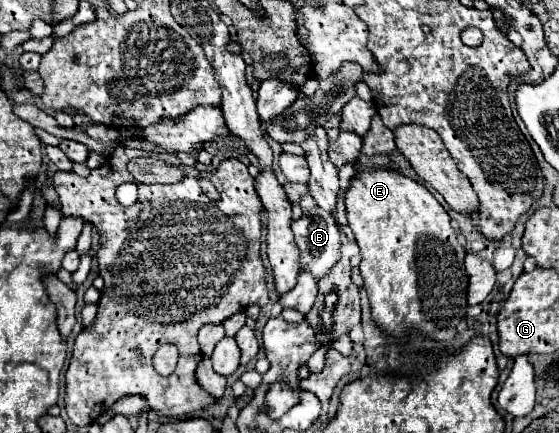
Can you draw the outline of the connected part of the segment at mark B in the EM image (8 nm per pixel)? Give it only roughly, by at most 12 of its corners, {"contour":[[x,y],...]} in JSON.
{"contour":[[318,206],[292,222],[300,268],[320,280],[340,258],[340,226]]}

